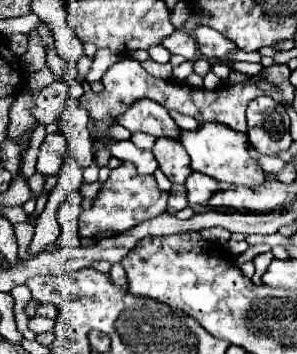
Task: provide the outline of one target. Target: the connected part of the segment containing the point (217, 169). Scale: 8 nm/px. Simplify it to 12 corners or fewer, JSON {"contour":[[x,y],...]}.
{"contour":[[221,123],[183,131],[191,169],[257,187],[265,171],[247,135]]}

